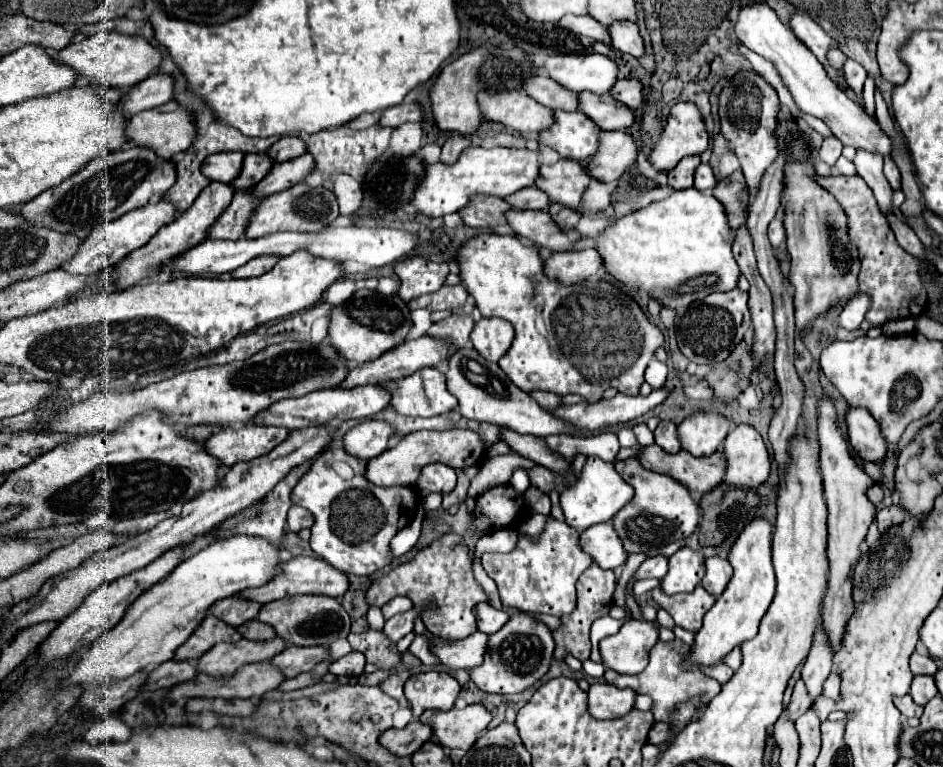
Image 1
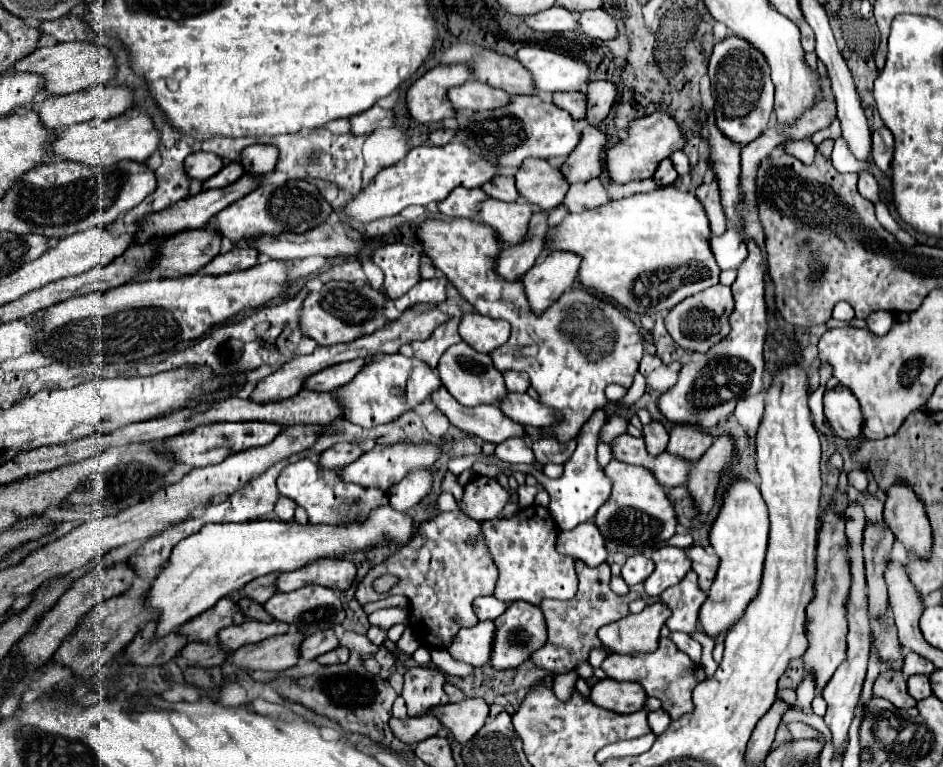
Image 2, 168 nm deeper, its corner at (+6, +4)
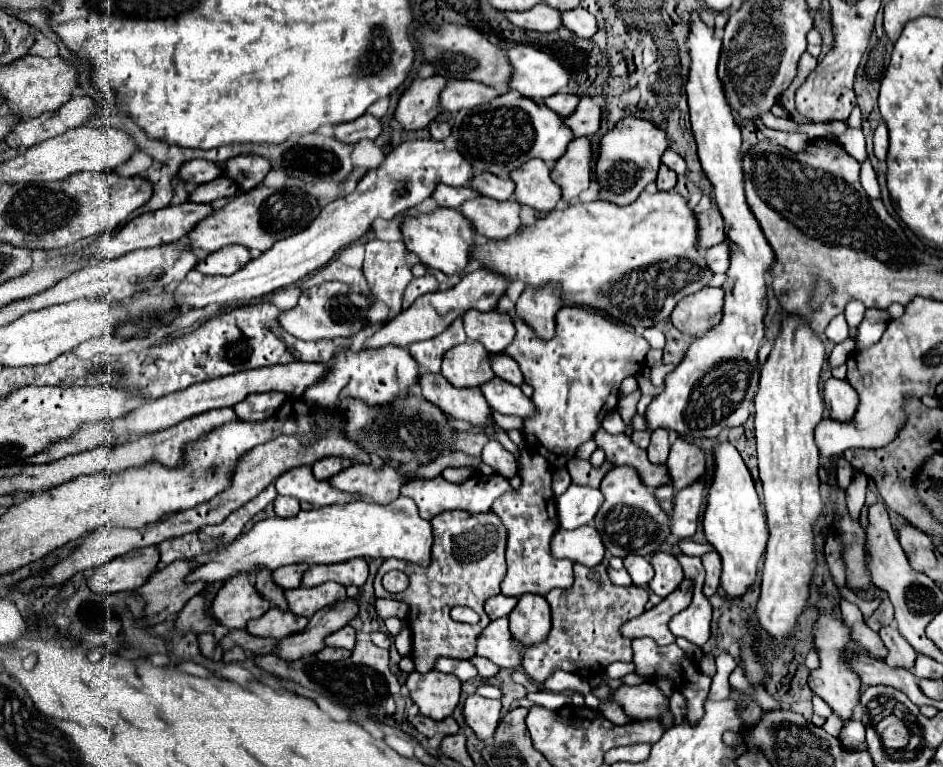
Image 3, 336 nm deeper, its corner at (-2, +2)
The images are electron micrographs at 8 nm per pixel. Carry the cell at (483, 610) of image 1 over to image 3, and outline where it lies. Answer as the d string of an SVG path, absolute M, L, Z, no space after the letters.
M496 595L496 597L490 597L486 601L486 613L490 619L500 619L500 617L506 617L510 615L510 611L516 607L516 597L506 597L506 595Z

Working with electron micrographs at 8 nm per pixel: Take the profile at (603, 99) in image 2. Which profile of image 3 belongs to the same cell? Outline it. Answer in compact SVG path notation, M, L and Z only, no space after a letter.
M582 97L576 111L564 119L574 137L590 137L600 129L600 105L592 97Z

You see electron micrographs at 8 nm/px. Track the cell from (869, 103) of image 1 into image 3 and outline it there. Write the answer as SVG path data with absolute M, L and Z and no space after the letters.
M880 123L874 131L874 155L884 161L886 159L886 151L888 151L888 131L886 125Z

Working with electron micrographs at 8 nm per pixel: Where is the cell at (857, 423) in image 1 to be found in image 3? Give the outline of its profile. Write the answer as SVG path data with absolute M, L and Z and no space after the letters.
M836 377L826 379L822 397L824 397L824 405L826 405L832 419L844 421L844 419L850 419L856 411L858 395L848 381L842 381Z

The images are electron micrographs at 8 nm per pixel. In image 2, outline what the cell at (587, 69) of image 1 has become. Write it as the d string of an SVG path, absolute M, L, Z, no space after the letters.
M526 45L516 53L540 91L586 91L594 69L584 59L574 59L553 49Z

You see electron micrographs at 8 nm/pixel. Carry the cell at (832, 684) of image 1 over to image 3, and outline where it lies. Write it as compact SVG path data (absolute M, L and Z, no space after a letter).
M856 471L856 475L852 477L850 485L846 487L846 503L848 503L848 511L854 519L860 517L860 511L864 507L864 497L866 497L866 475Z

